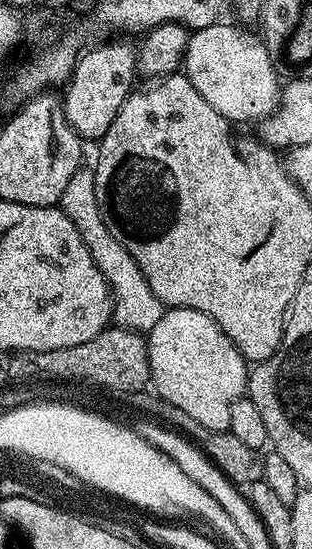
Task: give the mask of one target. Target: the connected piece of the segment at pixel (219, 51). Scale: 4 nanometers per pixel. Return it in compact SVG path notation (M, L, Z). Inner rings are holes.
M220 21L200 31L191 31L183 53L182 74L232 124L247 123L250 119L266 119L281 102L281 80L275 72L276 64L266 51L258 34L250 35L228 21Z

